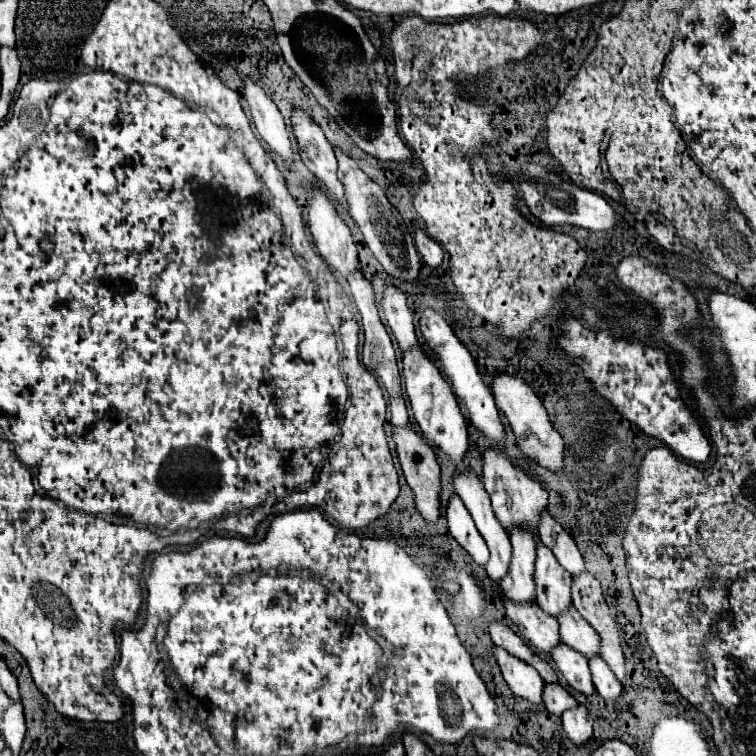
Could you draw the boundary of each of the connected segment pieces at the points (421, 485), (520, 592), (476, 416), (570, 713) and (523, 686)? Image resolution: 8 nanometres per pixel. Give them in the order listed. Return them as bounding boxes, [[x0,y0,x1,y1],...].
[[391,423,441,523],[501,529,535,601],[419,309,505,447],[561,703,593,745],[493,647,543,703]]

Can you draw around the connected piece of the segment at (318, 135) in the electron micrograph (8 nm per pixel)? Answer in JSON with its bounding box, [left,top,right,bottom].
[291,109,347,207]

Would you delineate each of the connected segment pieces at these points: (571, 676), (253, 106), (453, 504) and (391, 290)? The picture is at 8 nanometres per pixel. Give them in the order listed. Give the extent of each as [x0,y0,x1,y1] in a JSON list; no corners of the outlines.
[[551,645,595,695],[243,77,293,163],[447,493,489,565],[383,285,417,351]]

